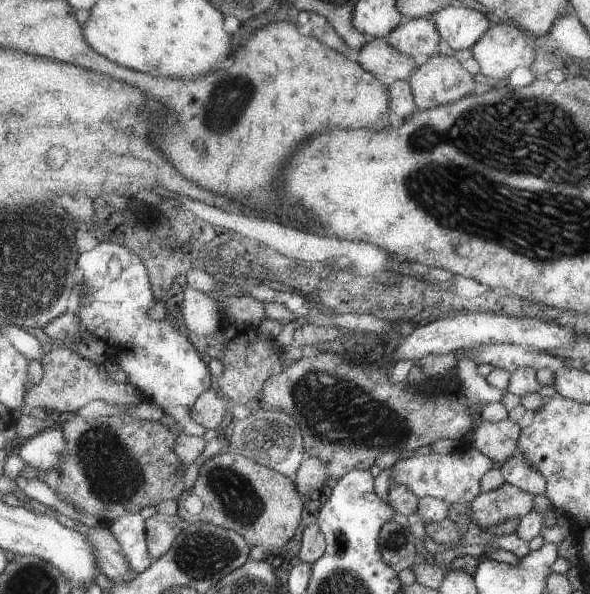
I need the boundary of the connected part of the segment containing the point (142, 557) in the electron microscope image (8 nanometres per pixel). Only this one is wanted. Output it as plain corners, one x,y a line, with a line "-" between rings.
128,513
110,524
112,534
121,542
131,571
136,574
148,570
155,561
149,551
146,521
140,513

